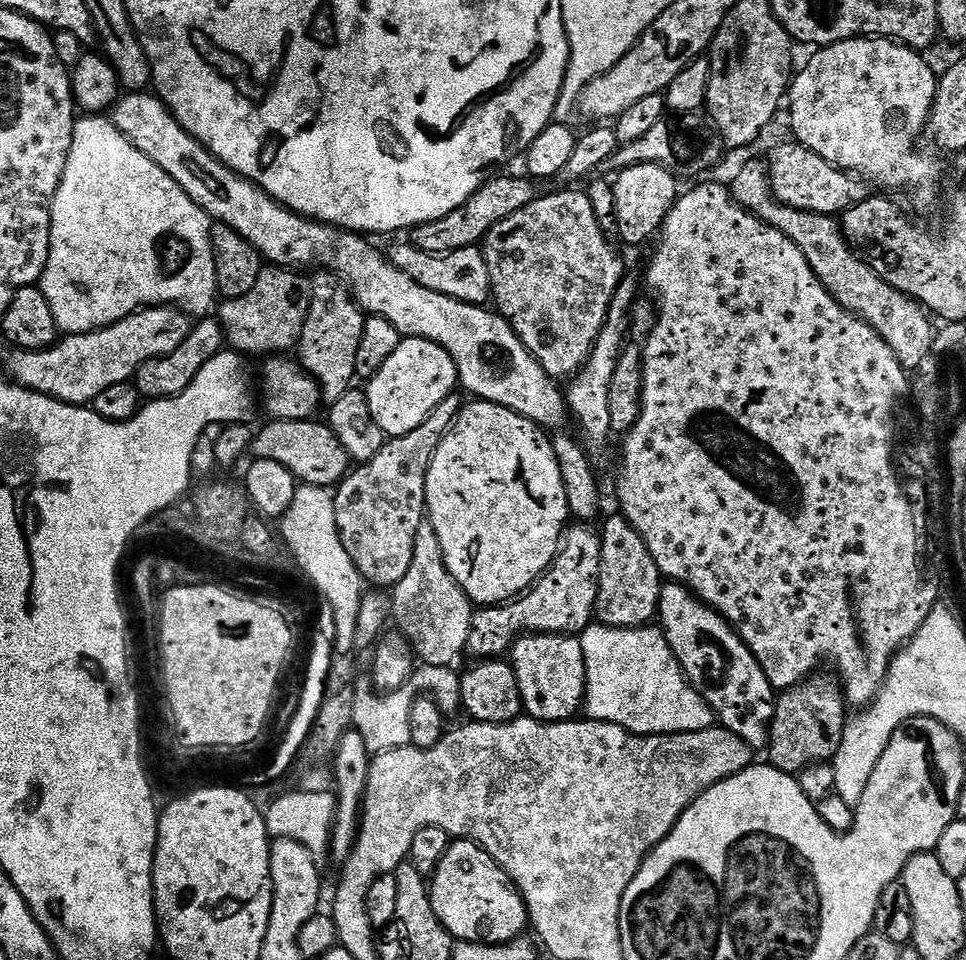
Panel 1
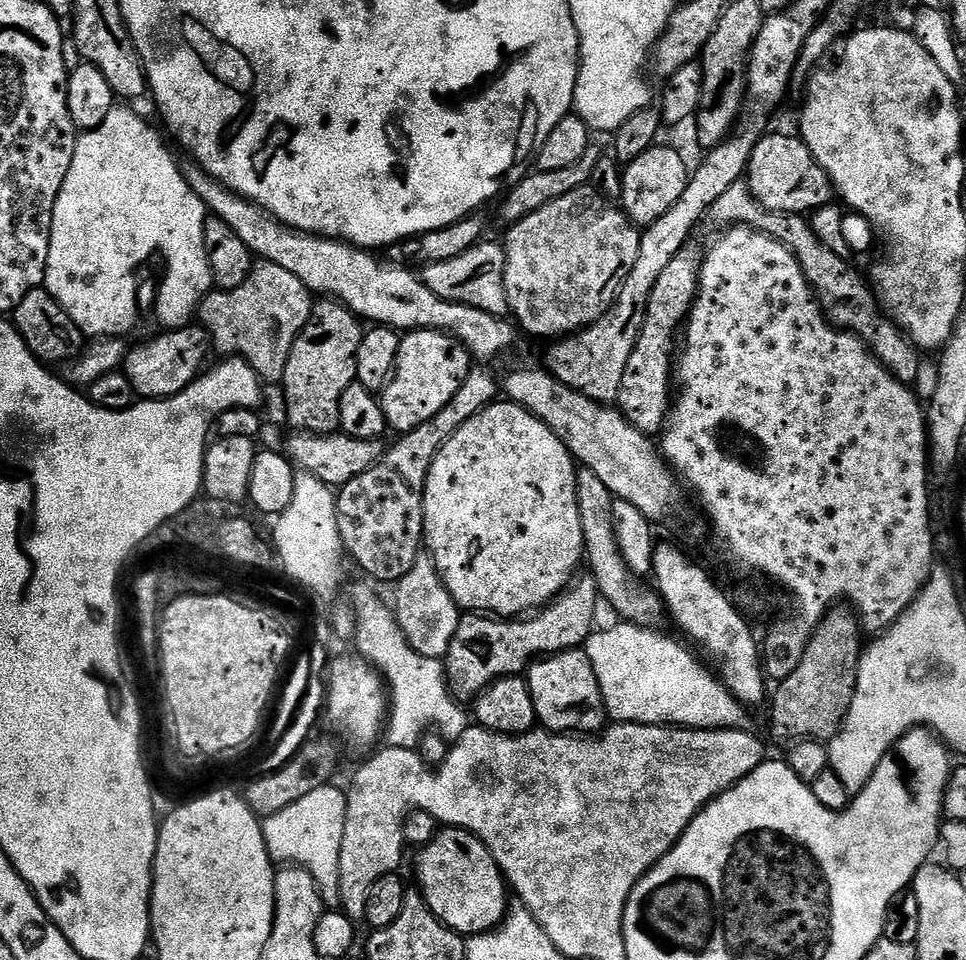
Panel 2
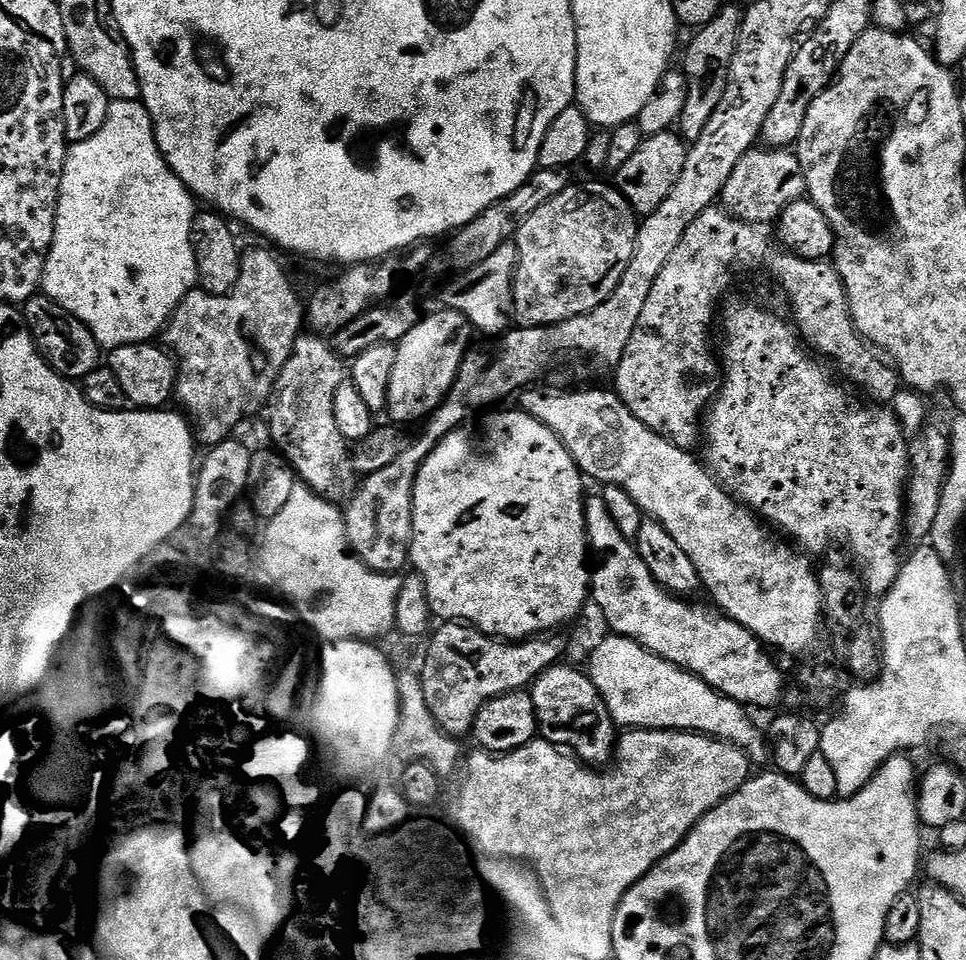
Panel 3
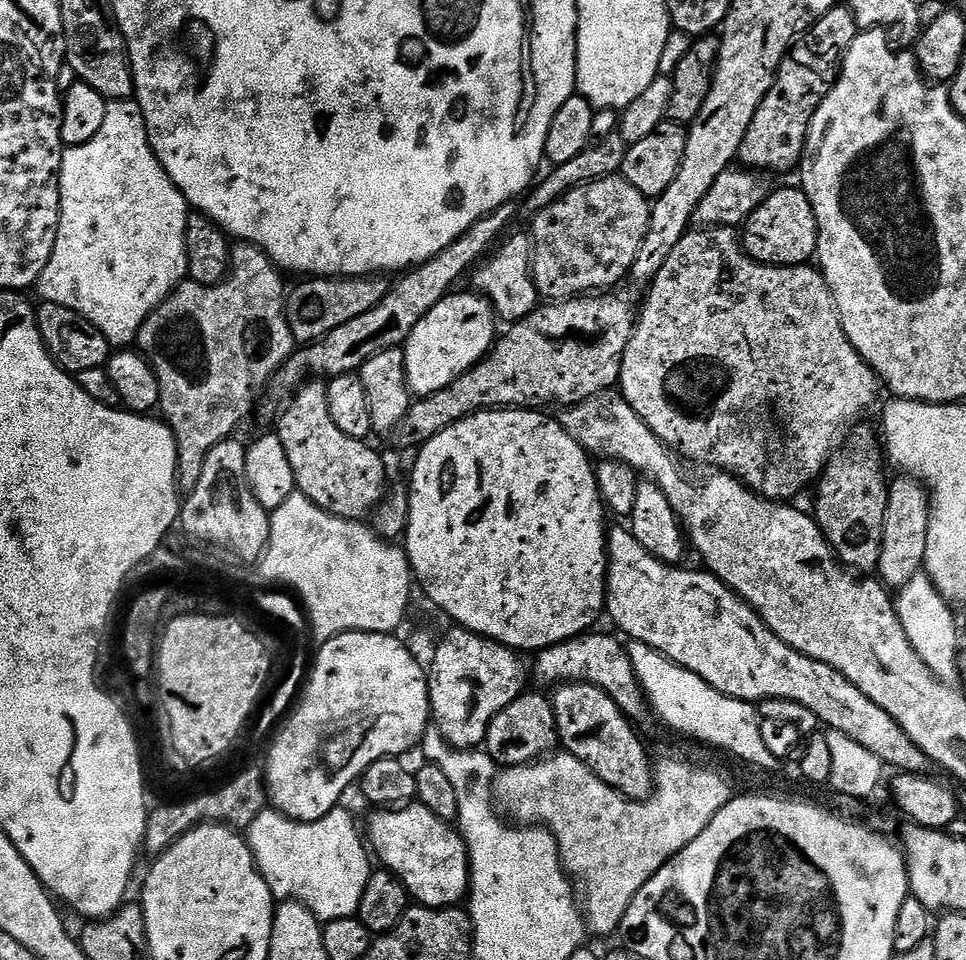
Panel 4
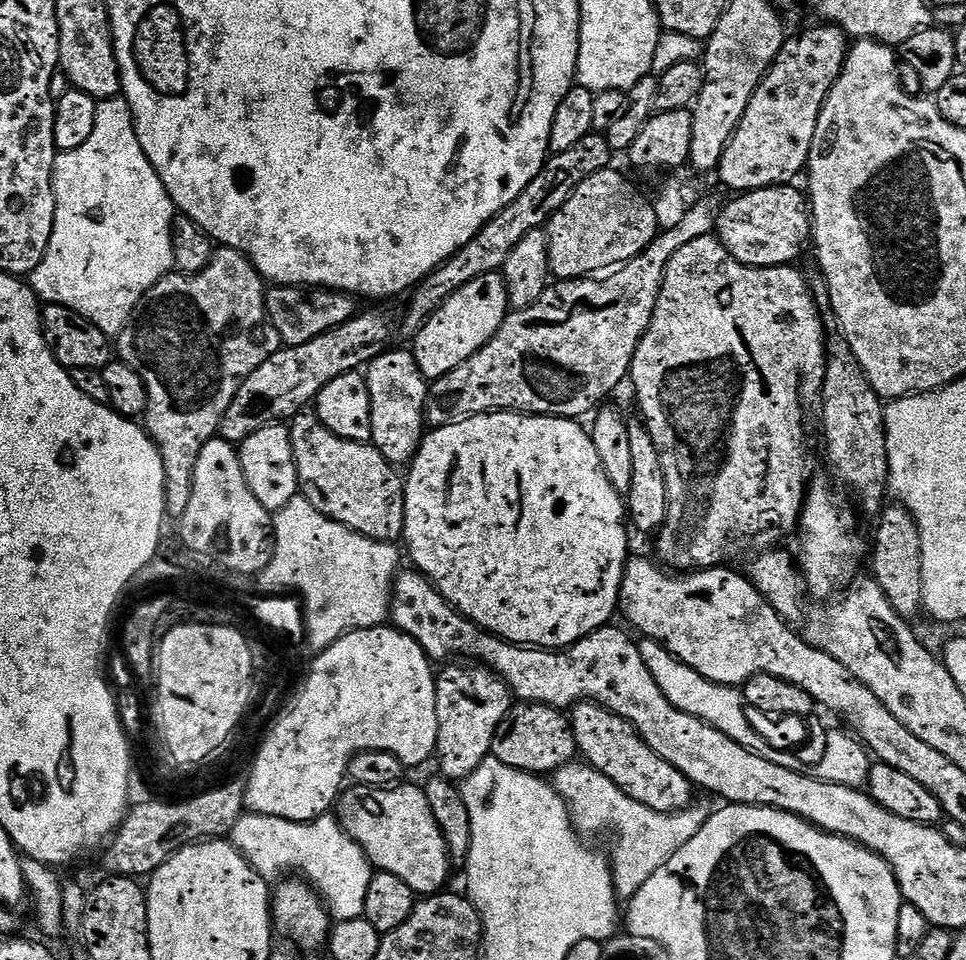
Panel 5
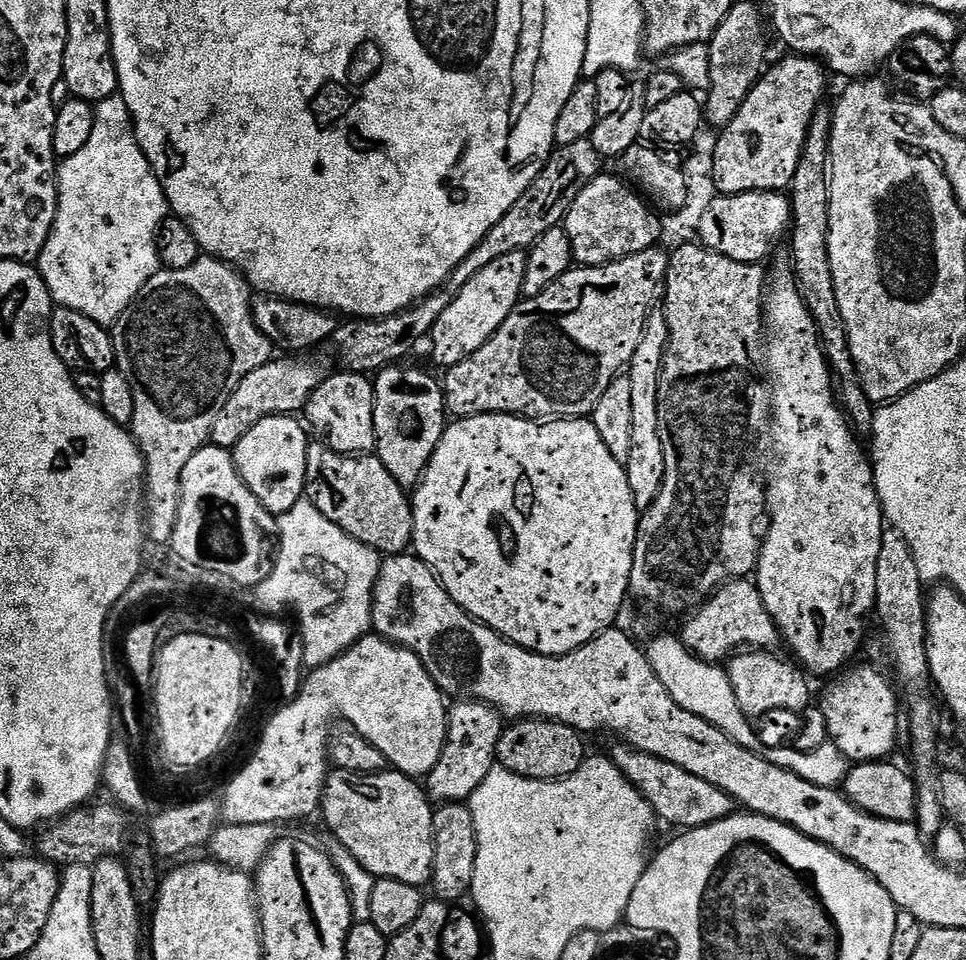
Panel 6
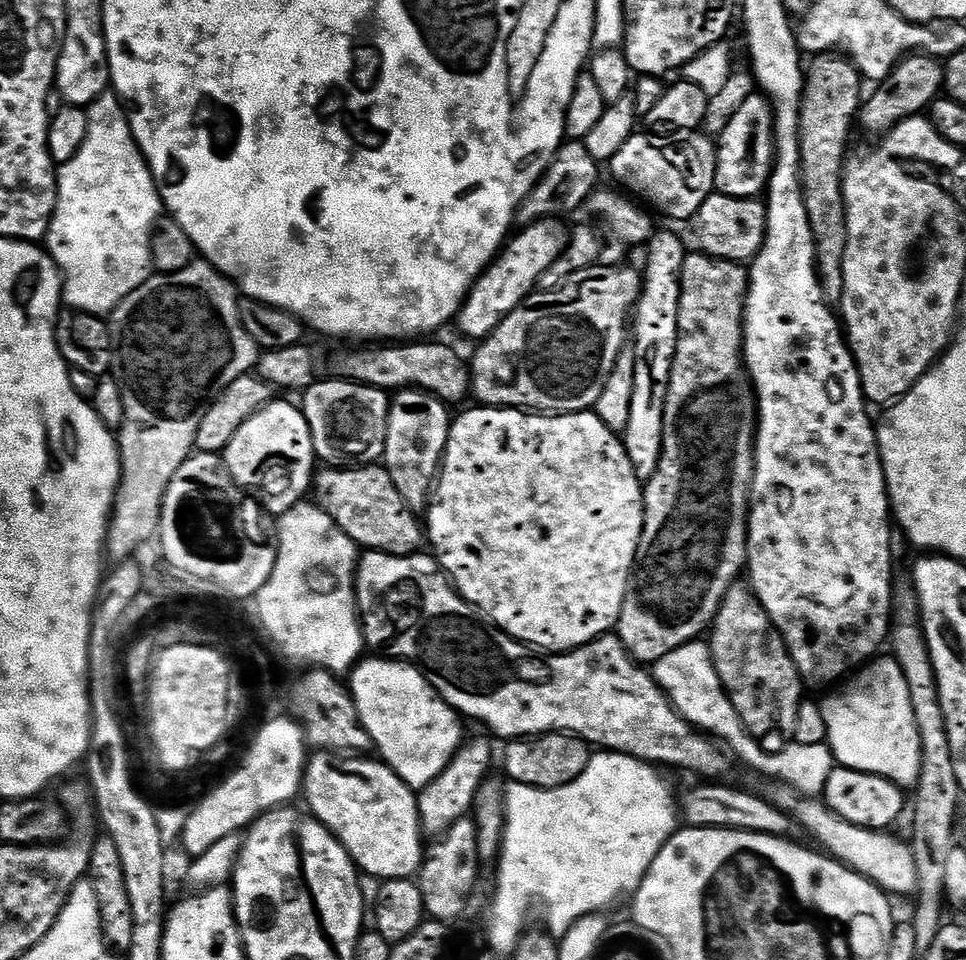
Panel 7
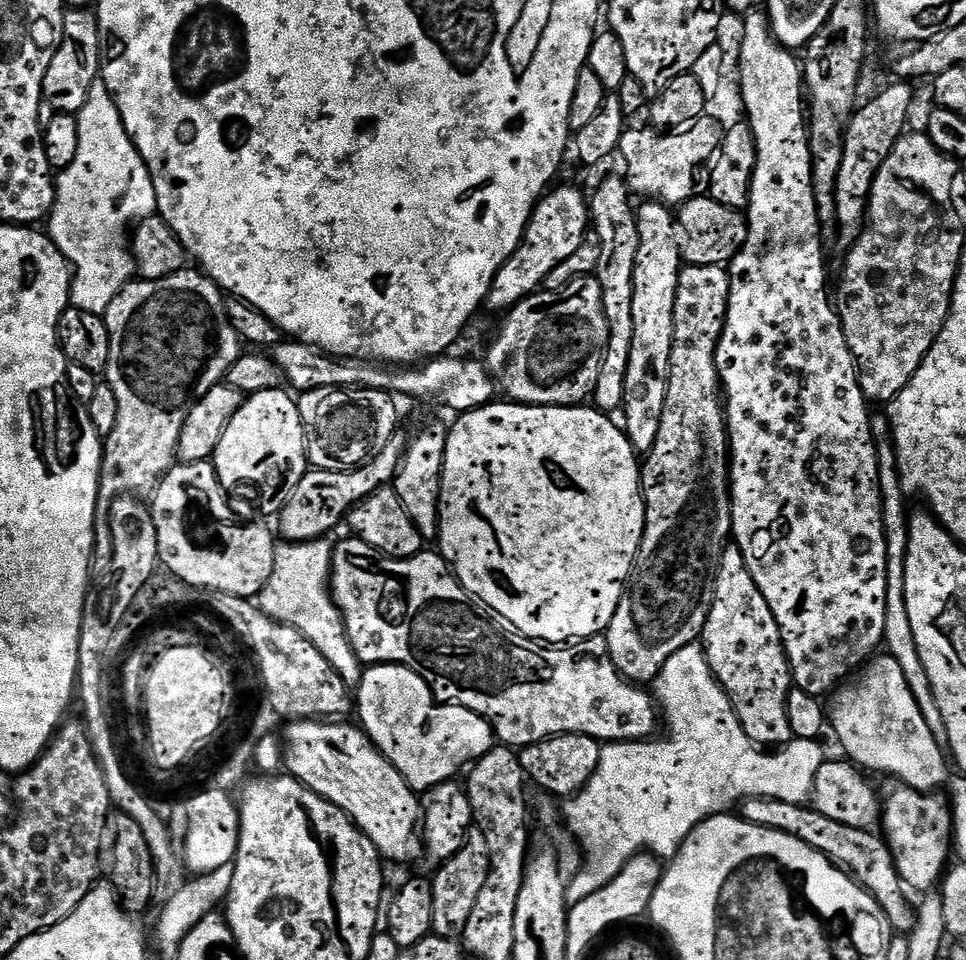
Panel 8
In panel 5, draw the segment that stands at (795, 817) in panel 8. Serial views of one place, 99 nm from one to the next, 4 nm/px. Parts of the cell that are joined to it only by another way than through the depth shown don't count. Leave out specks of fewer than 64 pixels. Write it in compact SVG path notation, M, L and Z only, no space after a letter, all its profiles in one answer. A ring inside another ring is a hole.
M581 700L572 705L570 719L576 751L583 763L610 778L610 782L614 782L614 786L618 786L618 790L622 790L631 800L659 812L683 812L693 803L694 785L688 781L686 774L670 766L666 758L654 754L654 750L646 746L636 727L626 722L626 718L614 714L594 700Z

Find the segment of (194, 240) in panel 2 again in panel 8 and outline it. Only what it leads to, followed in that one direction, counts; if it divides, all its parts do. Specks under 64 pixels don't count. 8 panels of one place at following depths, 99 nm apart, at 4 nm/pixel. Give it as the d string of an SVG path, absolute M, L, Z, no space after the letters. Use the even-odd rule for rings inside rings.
M103 82L90 86L88 100L82 110L75 113L75 118L78 122L78 154L74 154L74 162L70 162L70 166L66 166L55 177L54 220L64 228L51 229L50 235L60 253L68 259L74 269L71 307L81 308L98 316L106 311L110 302L114 302L120 291L134 279L136 261L132 259L130 229L141 220L157 215L156 195L146 162L134 146L122 122L118 106Z

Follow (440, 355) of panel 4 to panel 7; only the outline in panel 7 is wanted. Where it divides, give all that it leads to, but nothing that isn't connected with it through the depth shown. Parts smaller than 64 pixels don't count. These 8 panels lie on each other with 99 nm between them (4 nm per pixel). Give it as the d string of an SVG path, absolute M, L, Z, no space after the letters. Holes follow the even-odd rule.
M556 218L540 220L520 230L524 232L517 231L479 276L476 285L468 291L458 317L458 325L470 339L476 340L475 342L483 341L527 296L532 295L542 274L557 260L570 239L569 229L564 229L560 223Z

